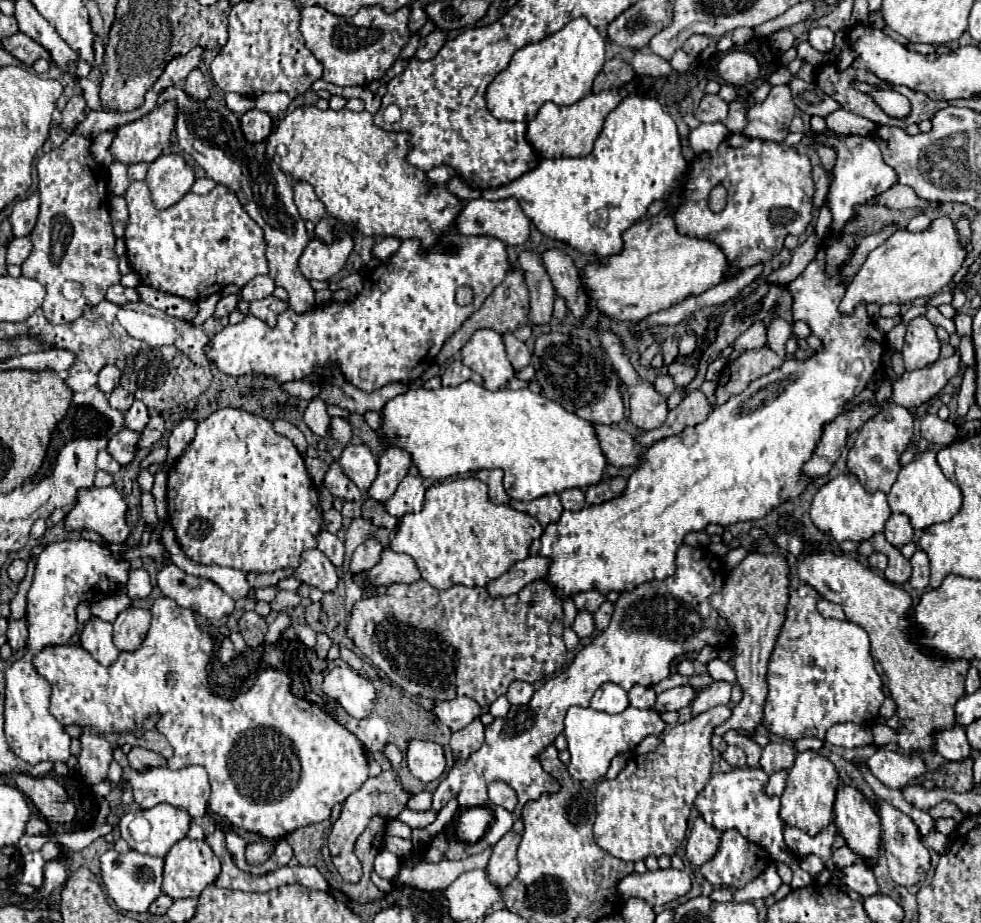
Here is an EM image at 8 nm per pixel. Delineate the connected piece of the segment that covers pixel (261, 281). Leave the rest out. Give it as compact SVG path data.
M258 275L258 277L254 277L252 281L248 281L248 283L242 287L240 295L242 295L244 301L250 303L250 301L264 299L264 297L272 295L274 289L276 289L276 283L274 283L272 277L268 277L268 275Z

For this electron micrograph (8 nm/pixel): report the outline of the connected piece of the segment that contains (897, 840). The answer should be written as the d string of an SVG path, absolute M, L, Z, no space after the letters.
M880 801L878 815L882 821L882 841L884 841L884 849L886 849L890 877L894 879L894 883L898 883L902 887L910 887L910 885L920 883L930 869L930 855L922 843L918 827L912 823L912 819L908 815L904 815L900 809L894 809L886 801Z

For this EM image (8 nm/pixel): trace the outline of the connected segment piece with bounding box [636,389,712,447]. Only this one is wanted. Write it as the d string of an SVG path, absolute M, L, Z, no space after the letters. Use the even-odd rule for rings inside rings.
M696 389L696 391L688 393L688 395L682 399L682 403L680 403L676 409L672 409L672 411L668 413L668 419L664 421L662 427L652 429L652 431L648 431L646 435L636 437L636 441L638 441L640 445L650 447L650 445L654 445L654 443L660 441L660 439L678 435L678 433L682 433L686 427L694 427L694 425L706 421L706 417L710 415L710 411L712 411L712 405L708 403L706 395L704 395L700 389Z

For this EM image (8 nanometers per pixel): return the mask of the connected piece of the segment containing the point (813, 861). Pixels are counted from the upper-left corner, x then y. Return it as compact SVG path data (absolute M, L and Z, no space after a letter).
M808 855L806 859L800 861L800 867L802 867L804 871L808 871L812 877L816 877L816 875L824 869L824 863L822 863L822 859L816 857L816 855Z

